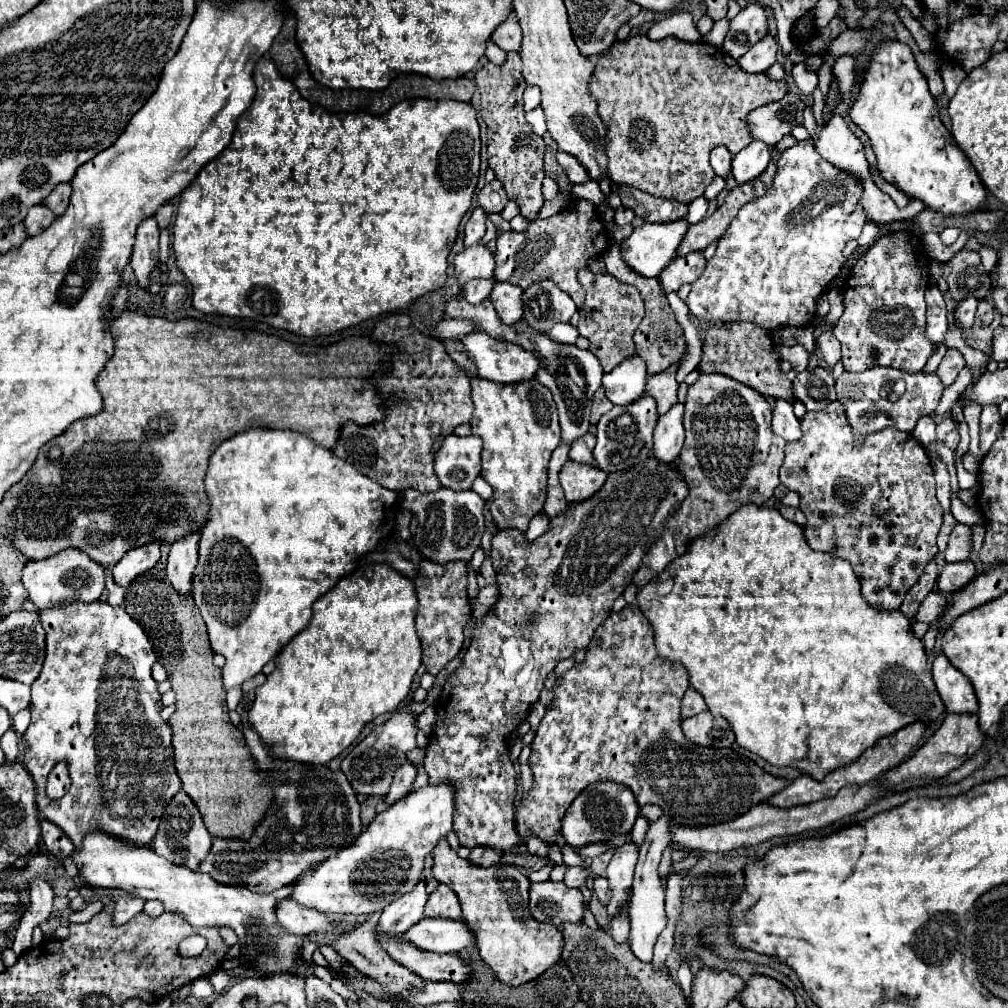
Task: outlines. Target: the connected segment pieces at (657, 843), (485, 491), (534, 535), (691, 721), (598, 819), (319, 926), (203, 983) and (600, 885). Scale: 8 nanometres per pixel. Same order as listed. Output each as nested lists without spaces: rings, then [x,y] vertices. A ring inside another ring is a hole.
[[[662,816],[660,820],[650,822],[648,832],[646,832],[646,840],[640,848],[640,858],[636,864],[636,874],[634,874],[634,888],[632,888],[632,898],[628,904],[628,916],[630,916],[630,948],[634,952],[634,956],[642,962],[650,962],[652,960],[652,952],[654,952],[654,944],[660,936],[660,932],[666,928],[668,916],[664,910],[664,888],[658,876],[658,864],[662,858],[662,850],[666,846],[670,846],[668,840],[668,824],[670,820],[666,816]]]
[[[476,478],[474,484],[472,484],[472,488],[474,488],[474,492],[476,492],[484,502],[490,500],[490,496],[492,496],[492,486],[490,486],[484,478]]]
[[[542,512],[542,516],[534,516],[532,522],[530,522],[530,528],[526,532],[526,538],[528,540],[538,540],[546,530],[548,530],[548,516]]]
[[[708,710],[682,720],[682,730],[686,738],[698,746],[730,748],[734,744],[734,732],[730,724],[724,718],[714,716]]]
[[[594,782],[580,792],[580,796],[570,804],[566,816],[562,818],[562,836],[568,846],[582,848],[594,842],[612,840],[620,834],[628,834],[640,814],[640,806],[632,790],[616,782]]]
[[[284,898],[276,902],[278,922],[284,930],[294,934],[310,934],[310,932],[324,932],[324,934],[346,934],[354,932],[358,924],[350,924],[344,920],[334,920],[332,916],[318,912],[314,908],[306,908],[292,898]]]
[[[206,976],[198,978],[192,982],[192,996],[198,996],[198,998],[210,998],[214,994],[214,988],[210,984],[210,980]]]
[[[594,878],[594,880],[592,880],[592,892],[598,896],[598,900],[600,900],[602,904],[606,904],[608,898],[610,898],[608,880],[606,880],[606,878]]]

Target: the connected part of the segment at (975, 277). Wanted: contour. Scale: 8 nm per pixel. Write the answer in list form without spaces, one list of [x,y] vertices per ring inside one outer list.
[[[960,250],[948,264],[932,262],[930,274],[934,280],[944,276],[950,286],[950,294],[954,300],[964,300],[968,296],[986,298],[992,292],[992,278],[984,272],[980,254],[972,250]]]

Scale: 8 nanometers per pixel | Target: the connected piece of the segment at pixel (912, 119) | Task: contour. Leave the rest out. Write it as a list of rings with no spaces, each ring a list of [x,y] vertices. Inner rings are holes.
[[[882,40],[872,52],[848,116],[870,138],[882,178],[906,196],[920,198],[928,208],[948,216],[984,208],[986,188],[940,122],[936,100],[928,90],[926,76],[916,66],[910,46],[898,40]]]

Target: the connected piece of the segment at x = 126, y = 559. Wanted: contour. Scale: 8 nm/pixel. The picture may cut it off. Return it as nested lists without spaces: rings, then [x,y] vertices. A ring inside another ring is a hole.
[[[152,542],[146,546],[134,548],[126,552],[122,560],[112,568],[112,576],[116,584],[122,584],[122,588],[128,588],[136,580],[136,576],[156,566],[158,560],[160,560],[160,544]]]

